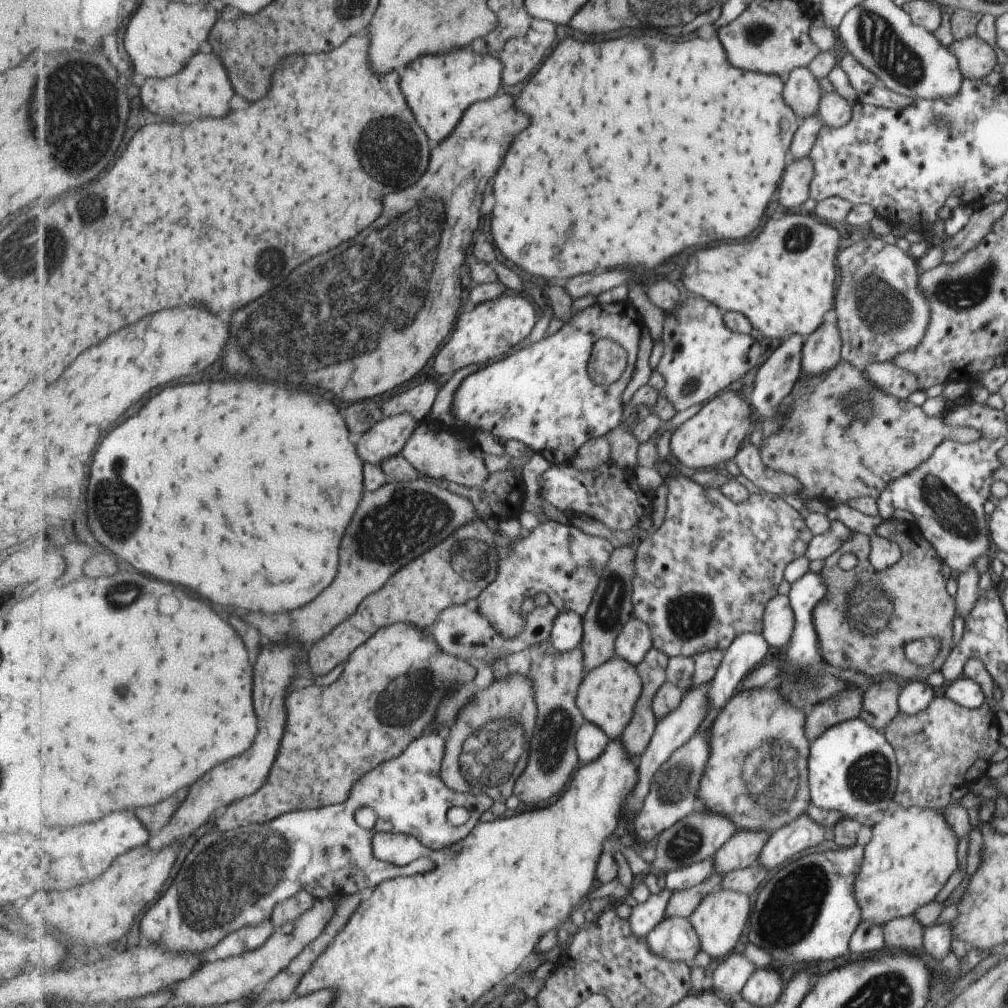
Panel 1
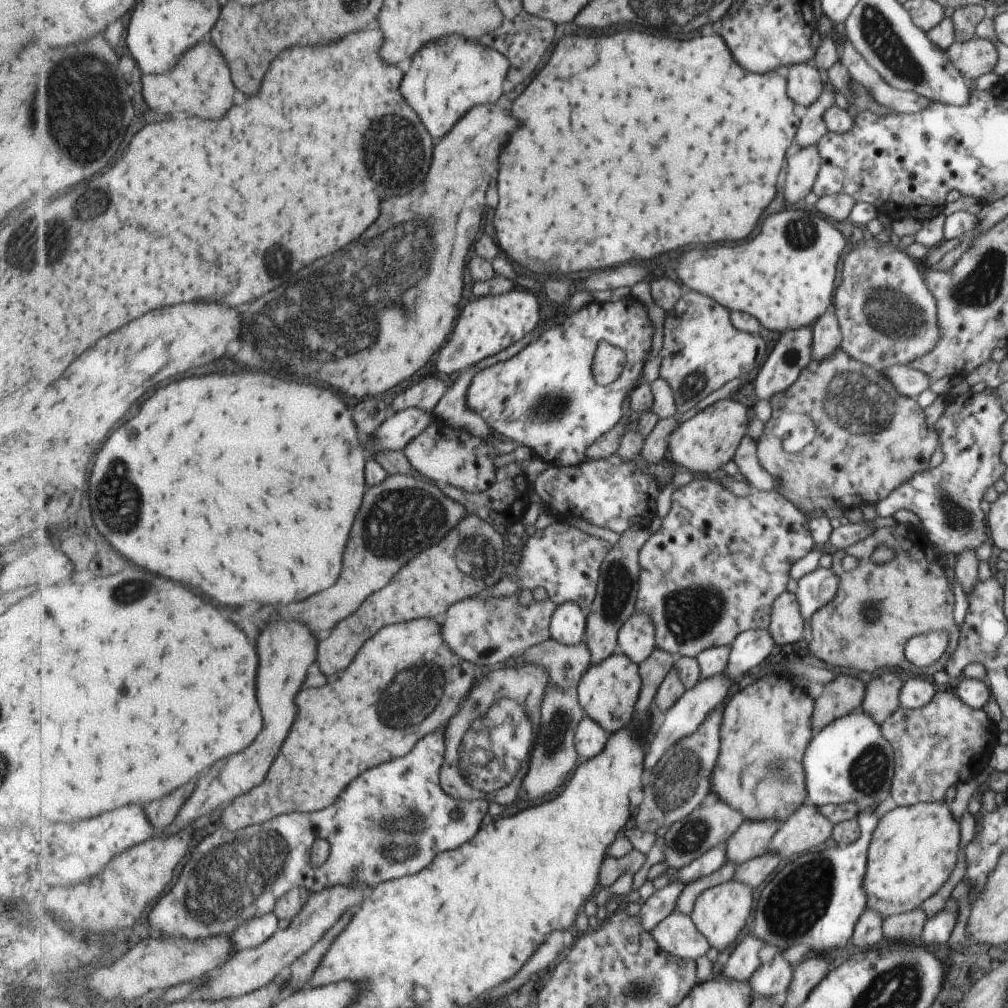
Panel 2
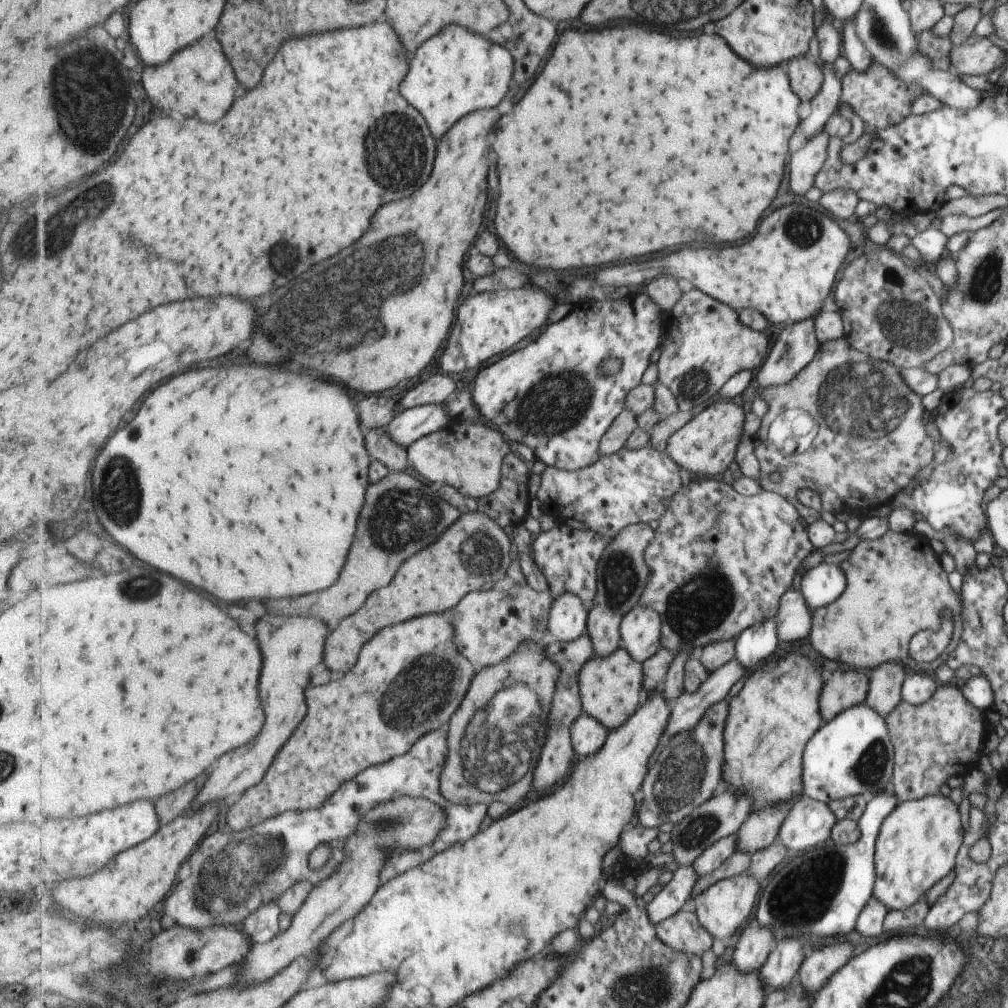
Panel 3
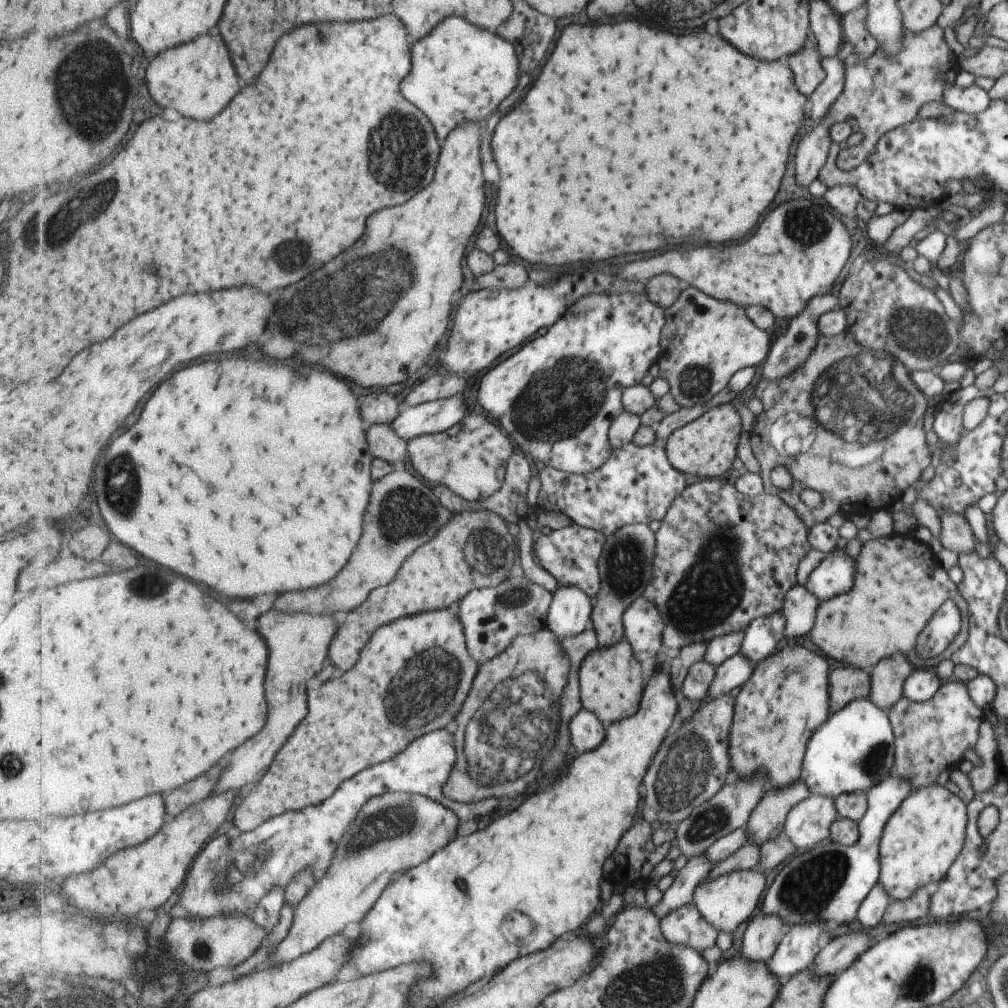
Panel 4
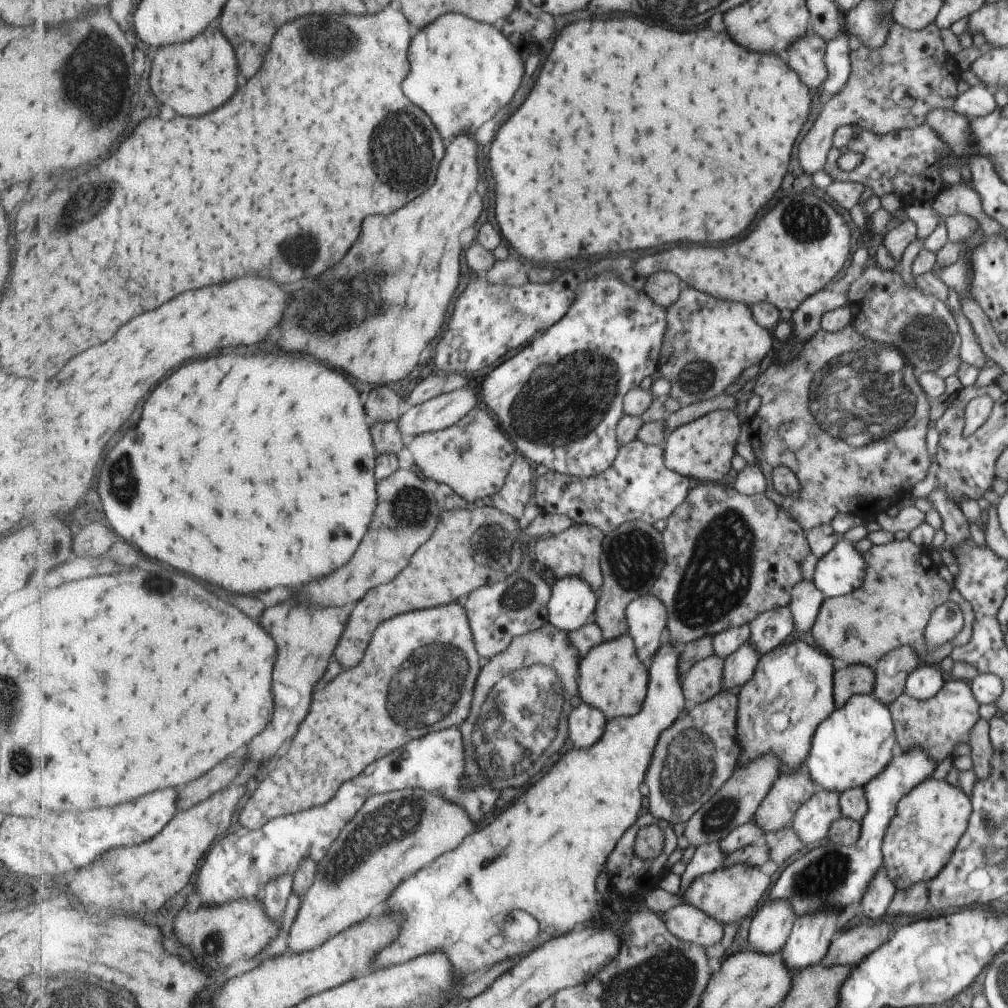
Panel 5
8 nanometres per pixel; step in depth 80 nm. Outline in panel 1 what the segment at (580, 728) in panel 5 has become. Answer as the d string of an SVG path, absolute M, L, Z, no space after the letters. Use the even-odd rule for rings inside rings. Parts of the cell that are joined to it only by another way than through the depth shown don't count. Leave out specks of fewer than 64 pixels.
M586 722L577 732L576 746L582 765L591 764L601 758L610 744L607 734L591 722Z

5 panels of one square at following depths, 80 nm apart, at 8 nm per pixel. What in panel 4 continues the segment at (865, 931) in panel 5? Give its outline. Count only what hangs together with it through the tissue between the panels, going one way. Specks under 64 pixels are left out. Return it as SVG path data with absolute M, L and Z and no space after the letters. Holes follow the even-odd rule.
M856 931L835 936L819 949L807 970L814 975L836 976L851 966L851 962L867 948L869 948L869 936L865 932Z

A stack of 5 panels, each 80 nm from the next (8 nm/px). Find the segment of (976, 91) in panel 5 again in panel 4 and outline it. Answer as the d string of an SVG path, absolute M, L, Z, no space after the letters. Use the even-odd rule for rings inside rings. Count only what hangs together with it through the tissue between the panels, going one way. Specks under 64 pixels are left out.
M953 80L946 87L944 102L954 111L967 114L983 113L990 105L991 100L985 90L980 90L977 85L971 84L964 89L955 85Z

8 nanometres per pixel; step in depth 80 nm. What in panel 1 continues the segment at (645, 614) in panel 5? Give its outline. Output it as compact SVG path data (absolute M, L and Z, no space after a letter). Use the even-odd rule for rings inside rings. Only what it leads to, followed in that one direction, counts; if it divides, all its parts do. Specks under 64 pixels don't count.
M633 616L618 635L615 655L625 658L625 661L631 662L637 667L645 661L645 656L653 648L652 628L648 626L647 622Z

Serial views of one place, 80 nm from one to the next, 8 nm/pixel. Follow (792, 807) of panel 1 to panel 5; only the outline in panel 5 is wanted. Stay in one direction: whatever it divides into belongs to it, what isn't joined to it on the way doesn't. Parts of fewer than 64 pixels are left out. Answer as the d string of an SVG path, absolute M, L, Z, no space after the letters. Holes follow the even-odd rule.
M795 640L788 644L781 643L774 649L759 656L753 674L740 686L739 716L737 717L737 740L742 748L742 765L755 761L757 757L774 754L780 759L780 772L792 773L799 768L808 756L816 729L837 710L833 698L835 672L840 663L832 655L809 646L803 641Z

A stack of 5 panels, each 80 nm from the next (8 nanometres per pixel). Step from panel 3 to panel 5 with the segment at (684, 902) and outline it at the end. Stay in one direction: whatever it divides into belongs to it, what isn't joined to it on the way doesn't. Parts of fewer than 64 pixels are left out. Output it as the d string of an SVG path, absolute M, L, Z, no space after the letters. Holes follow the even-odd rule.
M720 840L702 844L697 848L688 863L685 872L681 875L679 895L684 899L684 892L698 876L724 866L726 854L720 849Z

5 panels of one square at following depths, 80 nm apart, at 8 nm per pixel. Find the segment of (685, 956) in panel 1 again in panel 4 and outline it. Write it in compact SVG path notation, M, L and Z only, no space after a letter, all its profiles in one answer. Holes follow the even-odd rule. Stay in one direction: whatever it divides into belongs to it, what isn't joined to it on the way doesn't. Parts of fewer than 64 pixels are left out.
M694 902L664 916L661 926L672 943L696 948L700 953L713 946L717 936L716 928L701 916Z

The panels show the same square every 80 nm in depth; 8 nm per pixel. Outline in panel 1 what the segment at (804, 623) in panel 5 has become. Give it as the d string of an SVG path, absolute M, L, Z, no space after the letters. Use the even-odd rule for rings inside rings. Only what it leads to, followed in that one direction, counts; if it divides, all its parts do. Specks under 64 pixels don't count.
M778 595L767 605L764 614L764 630L761 630L761 638L769 647L784 649L789 642L793 630L793 612L789 608L787 596Z

